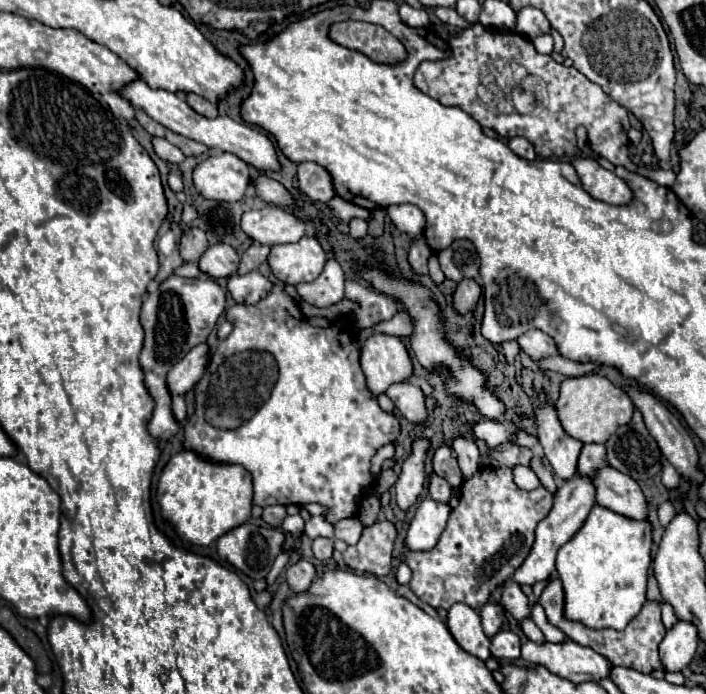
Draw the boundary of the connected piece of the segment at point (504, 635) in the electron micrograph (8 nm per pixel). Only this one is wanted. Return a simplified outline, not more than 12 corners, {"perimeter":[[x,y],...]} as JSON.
{"perimeter":[[500,630],[490,652],[498,660],[520,658],[520,638]]}

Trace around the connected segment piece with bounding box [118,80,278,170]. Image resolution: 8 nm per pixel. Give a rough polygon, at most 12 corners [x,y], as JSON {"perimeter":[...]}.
{"perimeter":[[142,80],[118,94],[176,134],[278,170],[270,138]]}

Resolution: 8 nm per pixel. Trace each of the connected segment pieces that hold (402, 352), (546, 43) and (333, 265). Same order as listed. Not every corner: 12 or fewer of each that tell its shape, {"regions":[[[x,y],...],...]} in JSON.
{"regions":[[[374,334],[362,344],[372,394],[406,382],[414,368],[400,338]],[[542,34],[532,40],[536,50],[542,54],[552,54],[554,38]],[[328,260],[314,282],[298,284],[304,302],[326,308],[344,298],[344,270]]]}

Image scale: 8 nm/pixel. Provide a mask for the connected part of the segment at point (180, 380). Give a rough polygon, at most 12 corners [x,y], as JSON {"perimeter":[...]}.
{"perimeter":[[194,346],[170,372],[168,390],[186,394],[204,374],[210,346]]}

